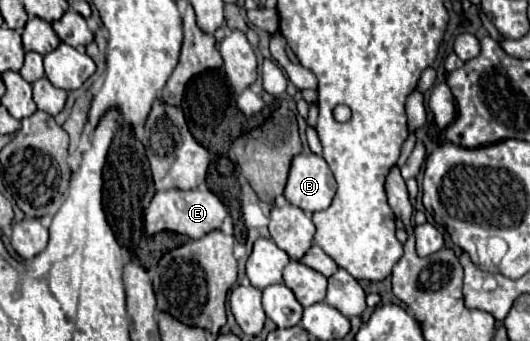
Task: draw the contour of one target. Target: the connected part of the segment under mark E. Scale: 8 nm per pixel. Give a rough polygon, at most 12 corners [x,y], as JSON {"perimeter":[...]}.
{"perimeter":[[207,188],[157,192],[145,230],[197,240],[227,210]]}

